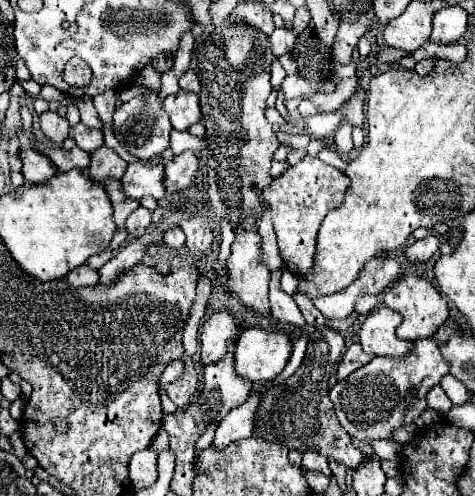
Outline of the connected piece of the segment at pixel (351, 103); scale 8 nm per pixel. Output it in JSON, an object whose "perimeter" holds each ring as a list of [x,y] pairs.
{"perimeter":[[[358,69],[358,87],[354,91],[354,95],[342,105],[342,115],[348,123],[352,123],[354,127],[362,127],[362,121],[364,121],[364,101],[366,101],[366,91],[364,91],[364,83],[362,83],[362,69]]]}

